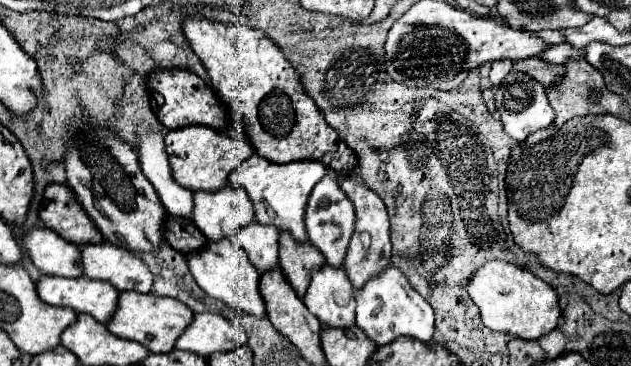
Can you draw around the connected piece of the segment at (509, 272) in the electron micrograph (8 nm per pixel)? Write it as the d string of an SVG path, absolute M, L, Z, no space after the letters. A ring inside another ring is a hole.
M489 261L481 265L477 271L473 271L467 291L471 293L473 303L479 307L483 325L493 331L511 333L519 339L539 339L557 329L561 317L557 293L543 279L513 263Z

